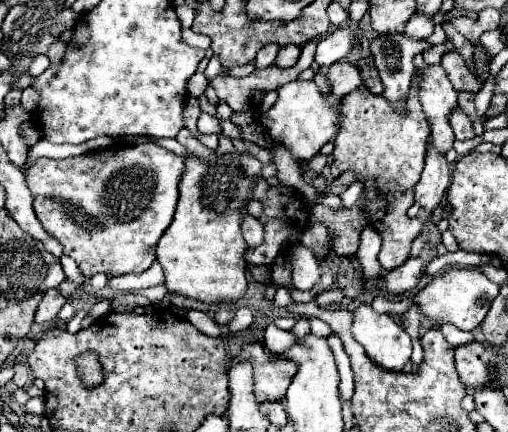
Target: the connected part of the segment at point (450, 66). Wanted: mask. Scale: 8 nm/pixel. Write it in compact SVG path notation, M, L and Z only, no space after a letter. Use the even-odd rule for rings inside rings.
M456 51L450 53L450 55L444 55L442 67L444 67L452 87L456 89L456 93L464 93L464 91L466 93L478 93L484 85L484 83L478 83L478 79L470 73L464 59Z

